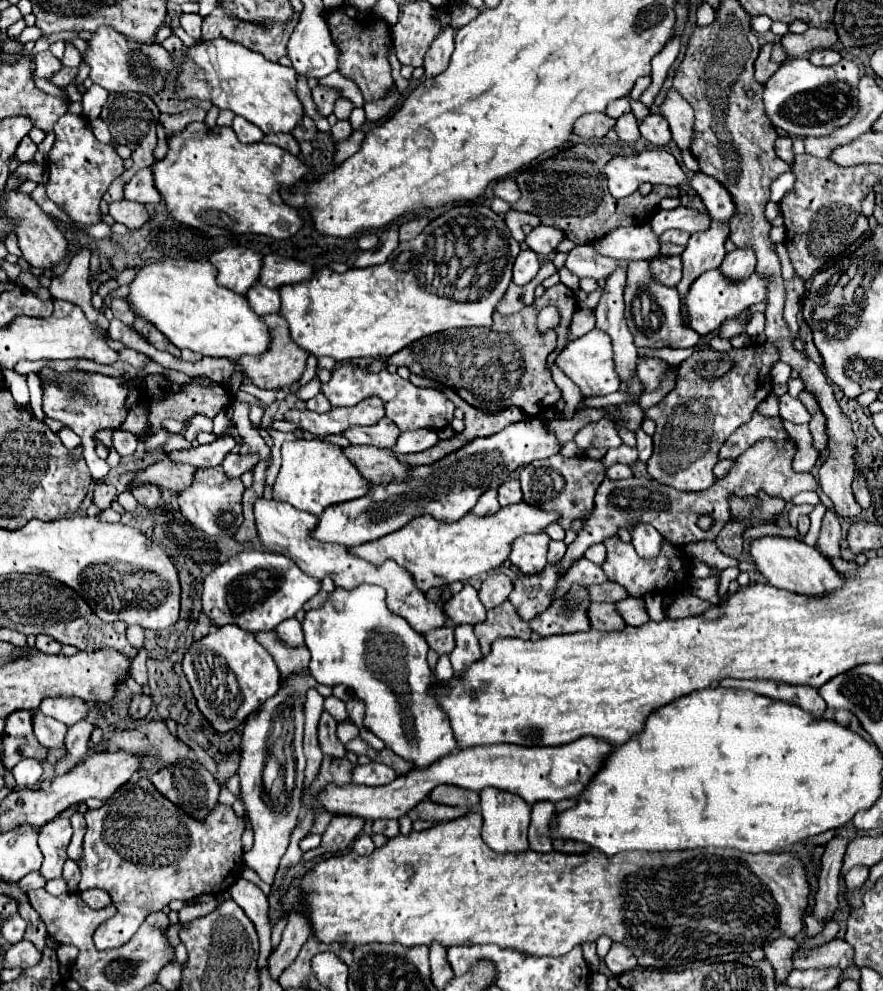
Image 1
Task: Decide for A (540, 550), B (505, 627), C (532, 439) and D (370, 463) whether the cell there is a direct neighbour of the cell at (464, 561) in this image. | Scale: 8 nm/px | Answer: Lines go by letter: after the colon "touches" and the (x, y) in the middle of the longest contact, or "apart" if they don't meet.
A: touches (520, 536)
B: apart
C: touches (409, 523)
D: apart

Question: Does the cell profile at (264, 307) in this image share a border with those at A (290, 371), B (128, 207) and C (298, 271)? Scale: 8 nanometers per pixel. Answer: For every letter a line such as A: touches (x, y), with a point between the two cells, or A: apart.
A: touches (270, 313)
B: apart
C: touches (267, 286)

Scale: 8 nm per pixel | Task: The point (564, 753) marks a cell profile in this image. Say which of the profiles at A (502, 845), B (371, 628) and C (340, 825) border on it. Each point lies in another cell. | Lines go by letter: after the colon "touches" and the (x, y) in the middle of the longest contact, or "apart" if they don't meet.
A: touches (524, 799)
B: touches (434, 762)
C: touches (350, 815)

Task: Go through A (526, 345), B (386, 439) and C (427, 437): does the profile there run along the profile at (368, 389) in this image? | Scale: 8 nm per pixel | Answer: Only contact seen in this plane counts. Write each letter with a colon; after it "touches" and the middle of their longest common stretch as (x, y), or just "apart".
A: touches (373, 372)
B: touches (392, 421)
C: touches (418, 428)

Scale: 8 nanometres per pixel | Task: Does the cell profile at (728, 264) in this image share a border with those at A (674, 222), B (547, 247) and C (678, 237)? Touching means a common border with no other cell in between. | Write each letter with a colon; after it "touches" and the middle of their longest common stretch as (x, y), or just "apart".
A: apart
B: apart
C: apart

